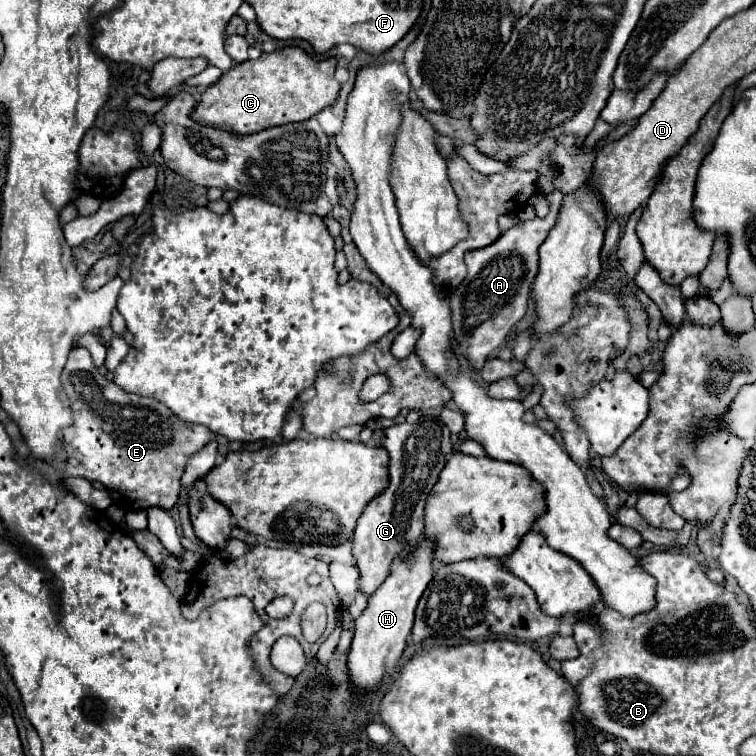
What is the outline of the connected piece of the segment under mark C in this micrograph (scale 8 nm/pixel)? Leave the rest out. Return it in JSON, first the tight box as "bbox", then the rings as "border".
{"bbox":[193,46,341,134],"border":[[[299,46],[261,54],[257,60],[245,60],[205,90],[193,112],[193,120],[235,134],[255,134],[271,126],[309,120],[339,96],[341,86],[333,76],[335,66],[335,58],[315,60]]]}

